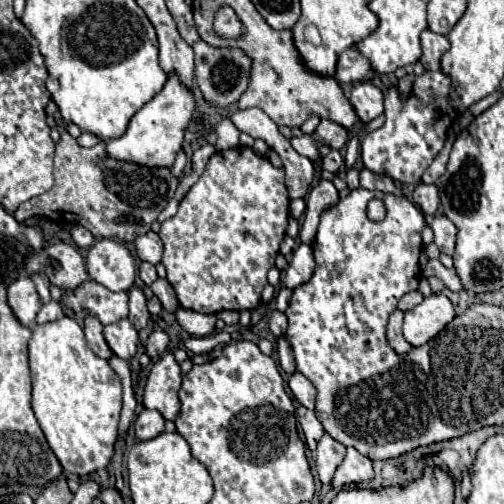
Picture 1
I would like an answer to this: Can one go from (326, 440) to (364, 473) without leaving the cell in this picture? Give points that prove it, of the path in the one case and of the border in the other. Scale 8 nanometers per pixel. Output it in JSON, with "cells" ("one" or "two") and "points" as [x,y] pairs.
{"cells":"two","points":[[330,487],[330,484],[334,479],[335,473],[337,472],[339,465],[343,462],[344,456],[346,455],[346,447]]}

